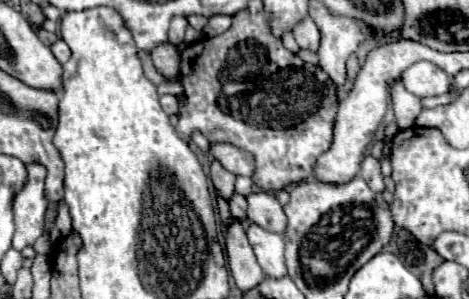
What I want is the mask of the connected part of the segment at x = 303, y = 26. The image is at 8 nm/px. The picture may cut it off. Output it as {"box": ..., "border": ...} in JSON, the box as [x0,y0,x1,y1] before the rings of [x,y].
{"box":[292,16,320,52],"border":[[[306,16],[300,24],[296,24],[296,28],[292,32],[294,32],[294,38],[296,38],[300,48],[308,48],[308,50],[316,52],[320,34],[318,34],[318,28],[310,16]]]}

